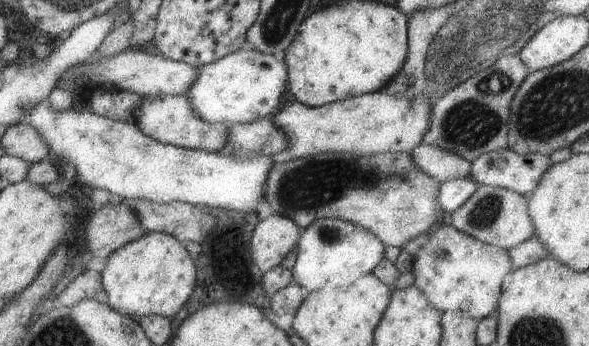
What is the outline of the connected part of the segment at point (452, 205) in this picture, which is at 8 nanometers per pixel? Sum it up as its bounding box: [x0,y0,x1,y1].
[438,176,480,215]

